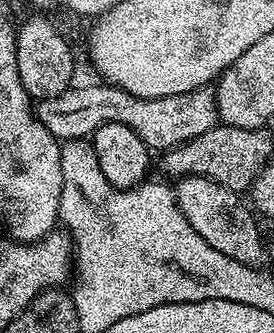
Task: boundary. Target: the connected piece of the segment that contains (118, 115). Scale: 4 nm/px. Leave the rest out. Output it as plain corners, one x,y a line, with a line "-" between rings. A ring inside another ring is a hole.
109,83
99,84
71,87
59,97
41,98
36,105
40,123
62,143
89,138
104,123
124,123
144,139
151,151
165,151
204,135
220,121
215,94
206,87
167,97
133,97

